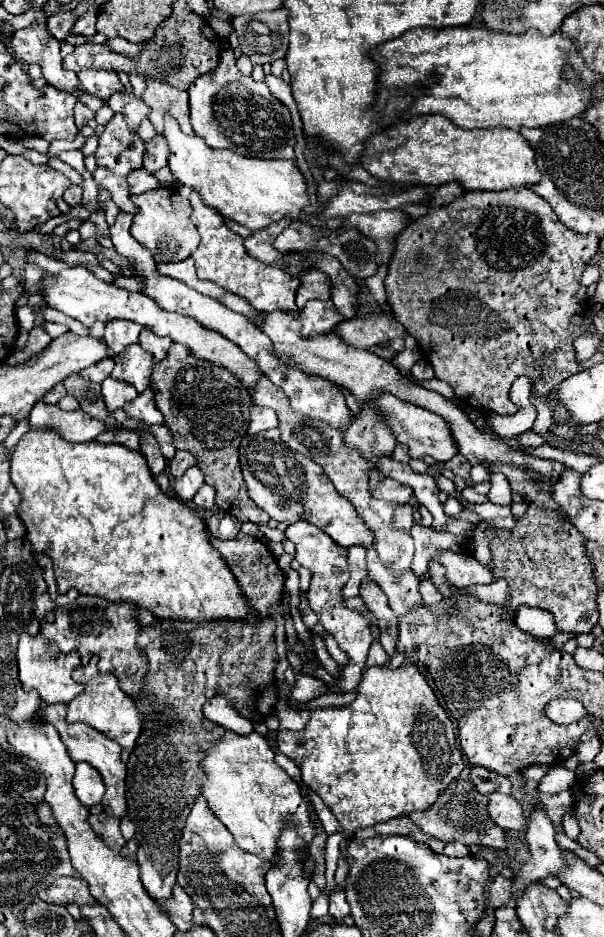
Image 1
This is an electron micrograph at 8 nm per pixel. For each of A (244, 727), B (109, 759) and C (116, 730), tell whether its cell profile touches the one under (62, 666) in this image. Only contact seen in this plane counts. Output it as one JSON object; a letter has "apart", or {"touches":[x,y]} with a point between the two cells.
{"A":"apart","B":{"touches":[55,703]},"C":{"touches":[77,694]}}

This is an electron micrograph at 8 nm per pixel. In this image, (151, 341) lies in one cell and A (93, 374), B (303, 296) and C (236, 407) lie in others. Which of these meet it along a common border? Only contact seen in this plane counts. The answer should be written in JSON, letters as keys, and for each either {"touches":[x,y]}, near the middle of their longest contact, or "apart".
{"A":"apart","B":"apart","C":{"touches":[165,354]}}

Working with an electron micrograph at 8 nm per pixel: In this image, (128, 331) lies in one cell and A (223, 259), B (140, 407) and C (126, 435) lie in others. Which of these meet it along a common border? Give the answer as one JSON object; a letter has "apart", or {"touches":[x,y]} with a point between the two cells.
{"A":"apart","B":"apart","C":"apart"}

